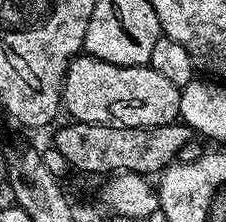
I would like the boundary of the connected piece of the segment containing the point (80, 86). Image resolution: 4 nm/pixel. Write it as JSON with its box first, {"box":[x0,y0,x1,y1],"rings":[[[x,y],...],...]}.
{"box":[61,53,180,127],"rings":[[[83,53],[67,68],[61,105],[72,120],[79,122],[131,127],[172,125],[180,118],[180,86],[162,78],[150,66],[117,66]]]}

